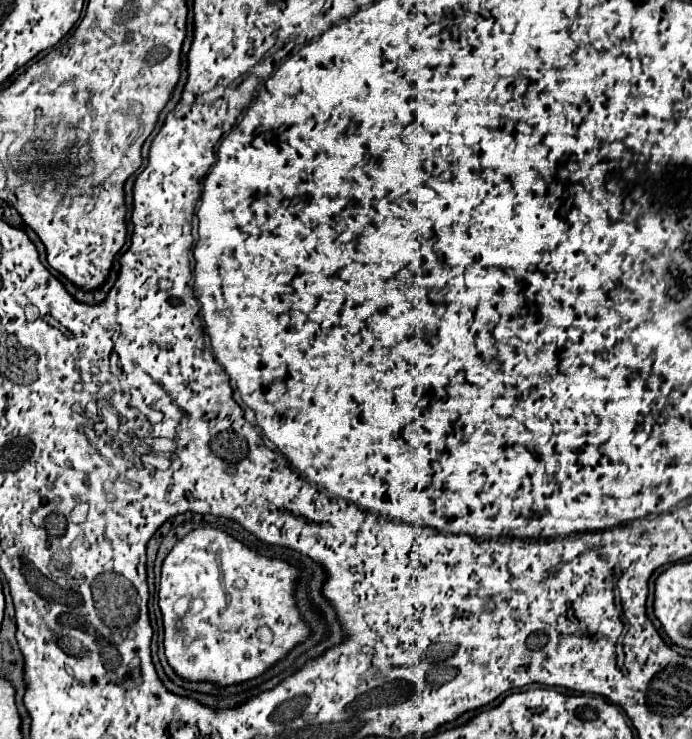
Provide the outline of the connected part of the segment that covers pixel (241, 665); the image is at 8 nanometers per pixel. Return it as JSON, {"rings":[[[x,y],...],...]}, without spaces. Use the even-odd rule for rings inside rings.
{"rings":[[[200,527],[190,531],[166,555],[162,563],[162,579],[158,591],[158,605],[164,623],[164,653],[174,673],[184,681],[200,681],[214,683],[216,687],[228,687],[260,677],[262,673],[272,669],[312,633],[310,625],[300,617],[300,611],[296,609],[294,593],[298,589],[298,581],[300,569],[288,565],[282,559],[272,559],[256,553],[220,529]],[[182,597],[186,597],[184,613],[182,609],[178,609],[178,601]],[[258,627],[268,627],[270,631],[274,631],[274,643],[260,643],[256,635]]]}

